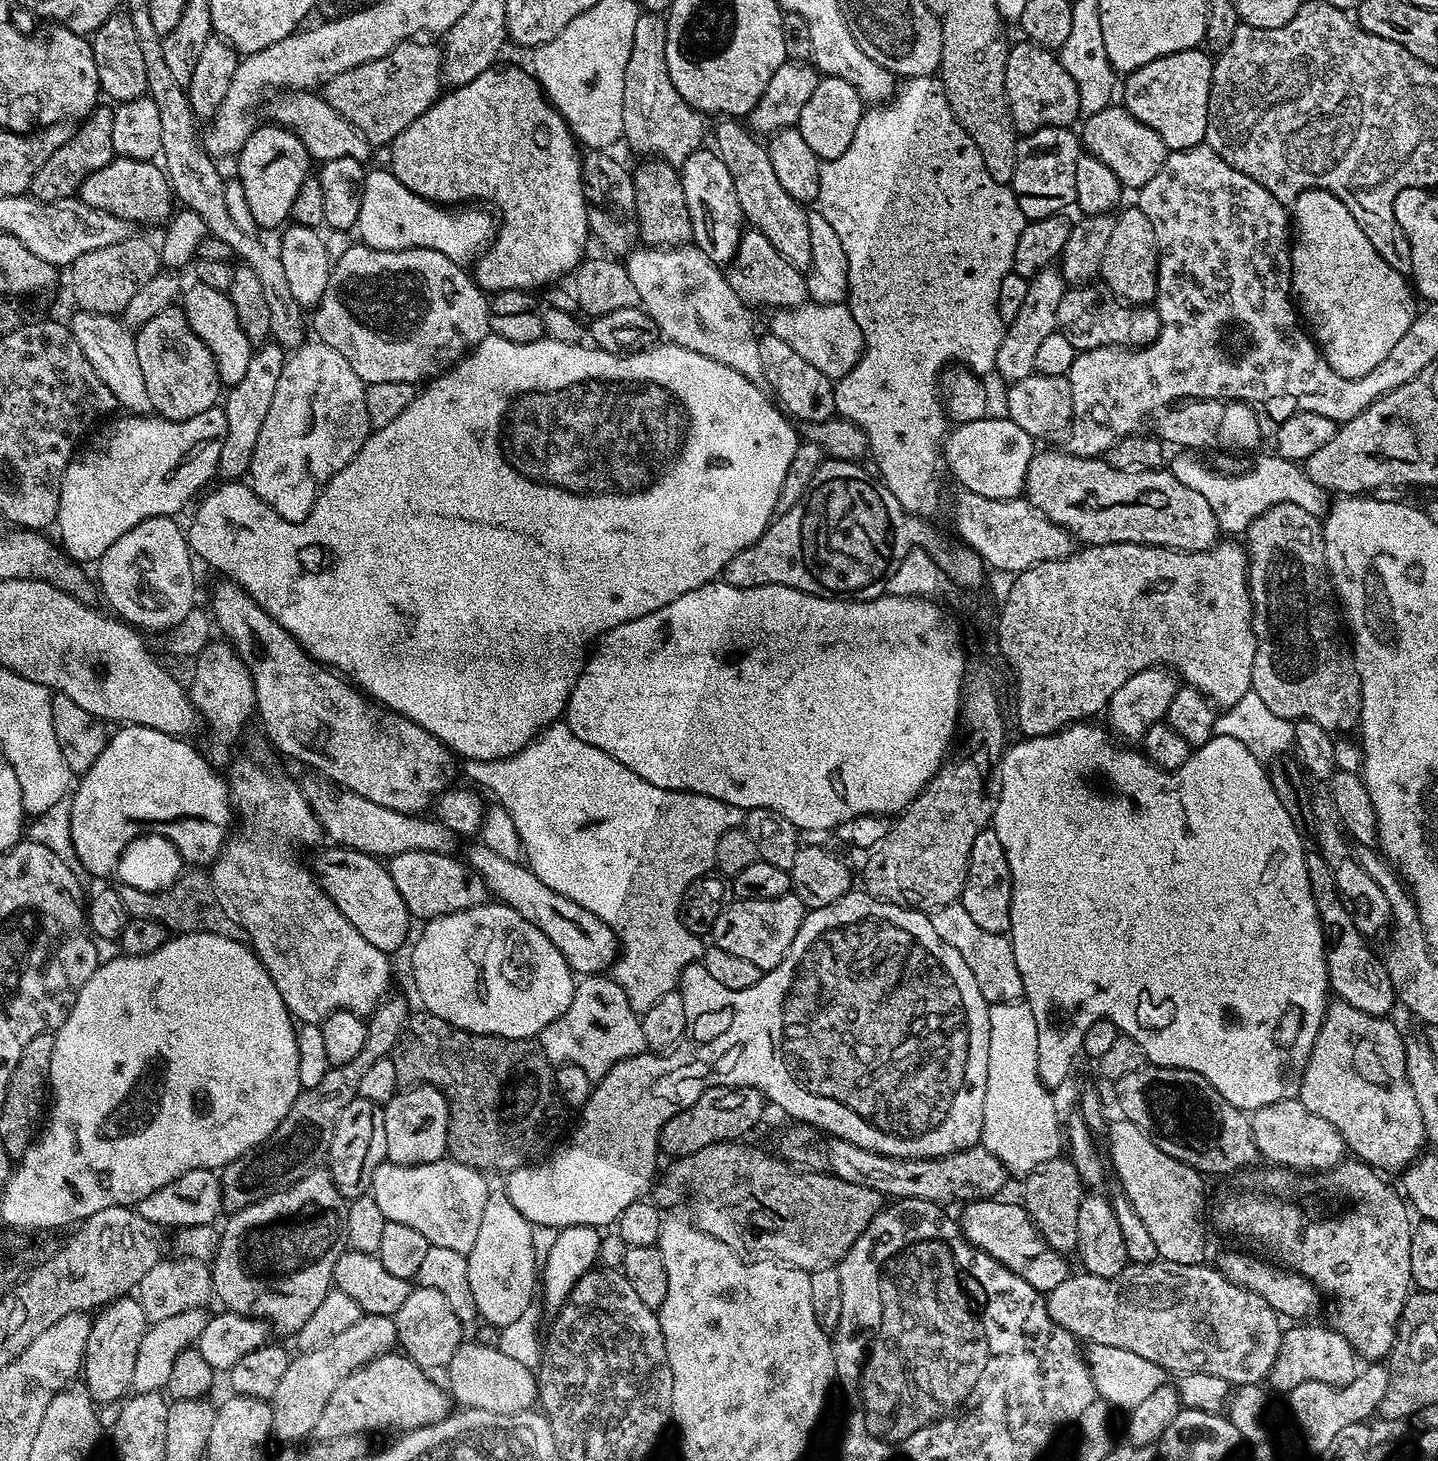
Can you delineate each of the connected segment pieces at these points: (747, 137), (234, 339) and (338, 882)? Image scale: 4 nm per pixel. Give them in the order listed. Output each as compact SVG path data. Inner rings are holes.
M720 118L715 123L714 148L719 152L722 162L726 162L730 178L734 178L734 194L738 194L738 206L744 212L745 221L755 231L766 234L766 238L770 238L770 246L774 246L774 250L778 250L778 254L782 254L790 266L807 270L810 266L810 228L805 205L786 194L782 182L778 182L774 174L774 166L770 166L767 147L759 144L756 141L759 139L750 134L739 119Z
M195 282L189 283L182 292L182 311L186 314L188 324L198 338L210 350L210 354L216 363L216 370L220 375L220 383L224 386L237 384L246 374L246 369L250 367L250 358L254 351L254 345L242 332L242 327L238 324L237 315L234 312L234 305L228 297L227 292L210 290L210 286L202 286Z
M332 846L329 849L329 852L318 853L316 861L310 864L320 889L328 893L334 906L346 914L346 922L350 922L350 926L370 942L370 946L395 954L404 943L409 943L408 931L414 925L414 917L408 913L402 894L398 894L394 878L377 857L355 852L353 848Z

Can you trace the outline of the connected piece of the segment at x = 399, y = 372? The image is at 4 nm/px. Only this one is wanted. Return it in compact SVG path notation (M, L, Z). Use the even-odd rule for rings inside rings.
M353 243L342 258L333 263L326 294L310 316L315 339L330 346L354 366L354 374L365 385L374 382L406 382L419 385L431 381L453 367L469 350L490 334L489 297L475 279L463 272L457 261L433 248L411 248L401 252L379 252L365 244Z

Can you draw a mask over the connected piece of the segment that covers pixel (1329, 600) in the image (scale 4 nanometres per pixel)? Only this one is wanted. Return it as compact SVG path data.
M1290 502L1270 506L1270 510L1258 514L1258 518L1250 522L1246 551L1248 587L1252 593L1252 633L1256 635L1252 691L1266 702L1271 712L1278 714L1278 718L1293 722L1313 720L1331 734L1348 732L1351 728L1353 731L1360 722L1360 675L1349 641L1342 631L1338 600L1328 575L1321 517Z

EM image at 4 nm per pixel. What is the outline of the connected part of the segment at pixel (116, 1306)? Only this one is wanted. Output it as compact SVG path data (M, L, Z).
M131 1295L109 1300L95 1313L84 1351L82 1383L97 1405L103 1406L116 1399L119 1401L132 1388L138 1346L149 1325L150 1322L142 1314L139 1300Z

